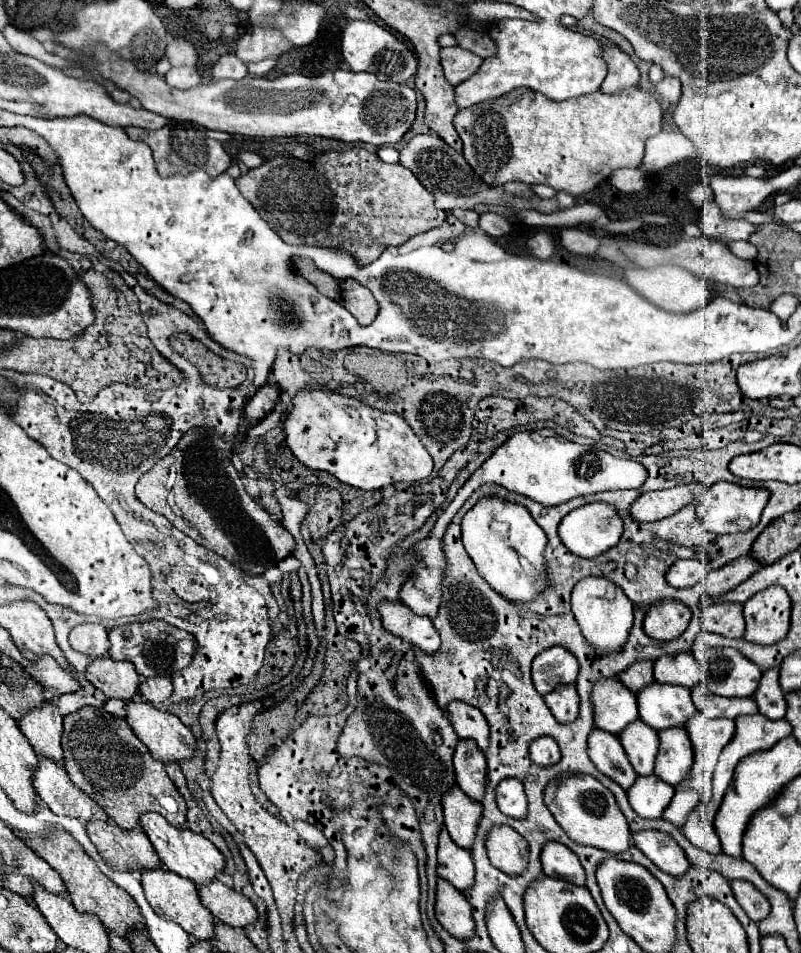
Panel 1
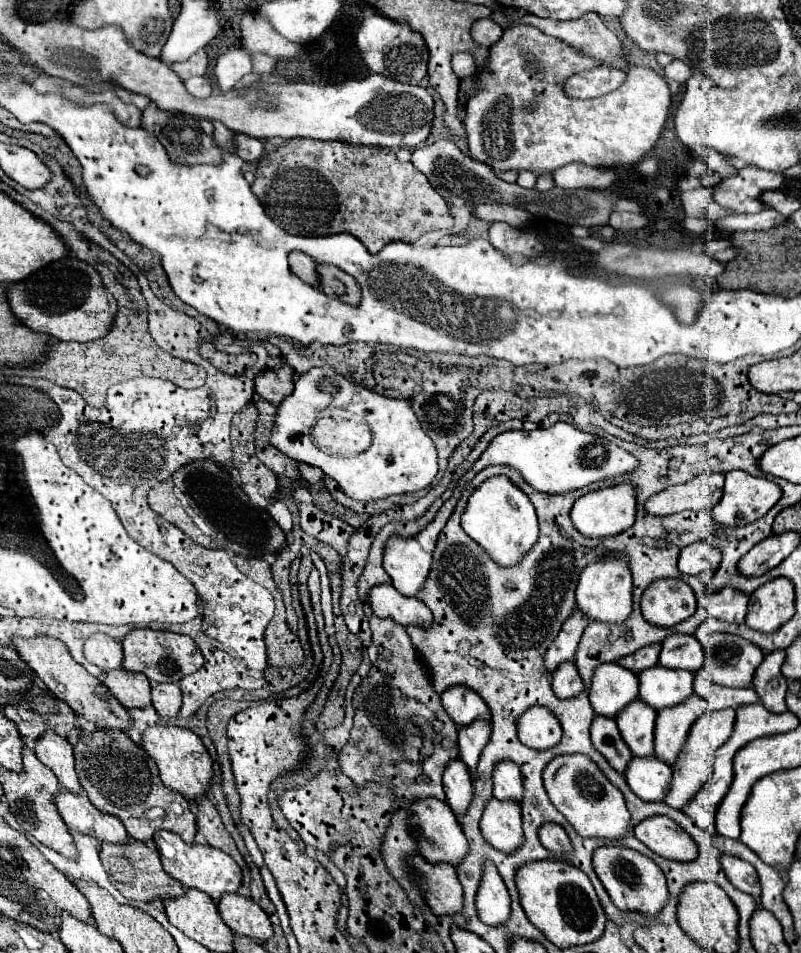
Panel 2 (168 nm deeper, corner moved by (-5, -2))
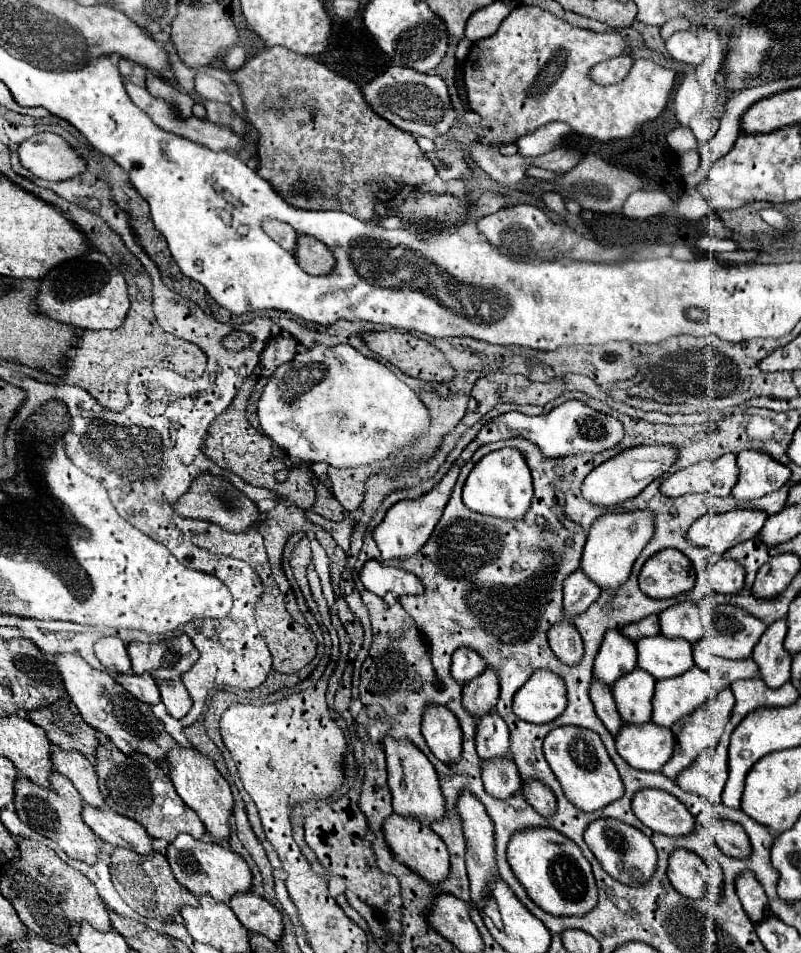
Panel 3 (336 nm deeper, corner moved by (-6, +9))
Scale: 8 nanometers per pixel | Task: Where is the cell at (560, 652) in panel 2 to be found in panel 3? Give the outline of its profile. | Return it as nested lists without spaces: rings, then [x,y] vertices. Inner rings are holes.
[[[583,569],[573,571],[563,581],[565,611],[569,615],[583,613],[599,597],[599,593],[601,593],[599,587],[595,587],[595,583],[591,583],[591,579],[587,579],[587,575],[583,575]]]

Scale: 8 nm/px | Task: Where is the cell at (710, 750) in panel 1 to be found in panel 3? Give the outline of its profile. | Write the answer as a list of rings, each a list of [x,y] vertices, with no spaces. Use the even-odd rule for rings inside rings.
[[[727,687],[727,691],[719,691],[717,697],[713,701],[707,701],[703,703],[703,707],[697,707],[697,711],[693,711],[691,715],[685,715],[679,723],[675,723],[675,727],[671,727],[675,733],[675,751],[671,755],[671,759],[663,765],[663,773],[671,779],[675,779],[685,767],[689,767],[709,745],[717,745],[721,733],[723,733],[723,727],[725,723],[729,721],[731,717],[731,711],[733,711],[733,705],[735,705],[735,699],[733,699],[733,693],[731,689]]]

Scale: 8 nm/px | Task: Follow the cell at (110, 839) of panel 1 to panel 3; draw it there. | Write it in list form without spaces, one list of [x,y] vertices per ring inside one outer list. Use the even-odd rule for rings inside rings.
[[[117,847],[111,855],[111,877],[117,893],[123,897],[123,901],[137,911],[139,915],[147,919],[173,919],[179,915],[179,909],[185,905],[199,907],[197,897],[187,891],[183,885],[177,883],[177,879],[171,873],[171,867],[167,859],[161,853],[151,855],[139,855],[131,849]]]

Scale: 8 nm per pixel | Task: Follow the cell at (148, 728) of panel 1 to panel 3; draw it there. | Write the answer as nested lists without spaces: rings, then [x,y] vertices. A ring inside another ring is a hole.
[[[177,747],[169,753],[169,757],[171,757],[169,775],[171,775],[171,781],[173,781],[179,797],[185,801],[187,807],[191,807],[199,815],[199,819],[203,821],[207,833],[211,833],[215,843],[227,843],[227,839],[231,835],[229,815],[233,813],[233,795],[231,795],[229,783],[219,775],[213,761],[205,753]]]

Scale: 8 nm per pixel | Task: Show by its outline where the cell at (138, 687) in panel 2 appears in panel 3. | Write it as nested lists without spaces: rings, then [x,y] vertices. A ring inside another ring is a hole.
[[[125,673],[125,675],[117,675],[117,683],[125,687],[125,691],[129,691],[133,697],[141,699],[143,703],[159,703],[161,695],[159,695],[159,687],[153,681],[151,675],[143,673],[143,675],[135,675],[135,673]]]

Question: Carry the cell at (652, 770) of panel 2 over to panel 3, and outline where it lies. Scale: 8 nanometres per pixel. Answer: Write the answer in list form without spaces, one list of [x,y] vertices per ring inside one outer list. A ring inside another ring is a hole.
[[[623,723],[615,737],[617,753],[631,767],[641,771],[661,771],[673,753],[673,743],[671,729],[655,727],[655,723],[645,723],[643,727]]]

